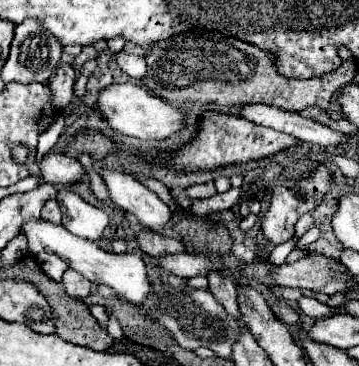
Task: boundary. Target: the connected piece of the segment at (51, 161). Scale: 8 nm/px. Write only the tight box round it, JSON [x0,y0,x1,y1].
[39,153,85,187]

